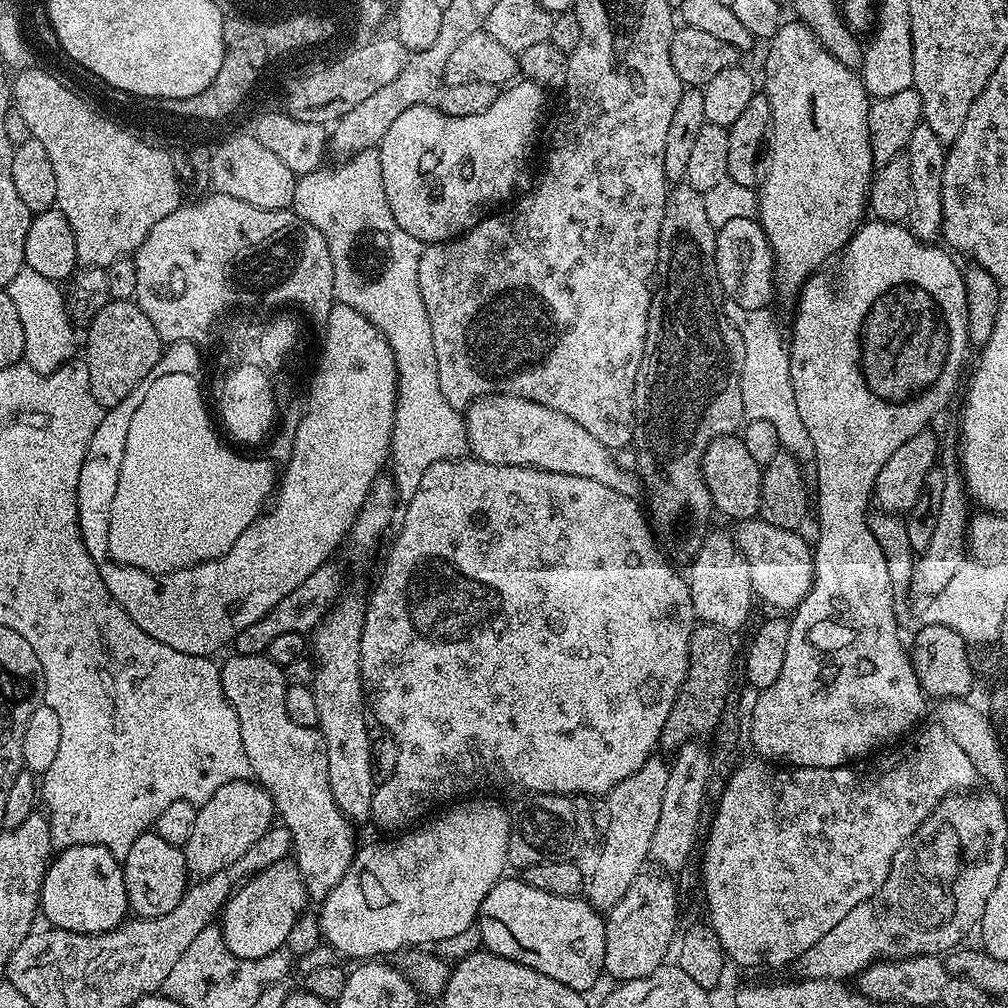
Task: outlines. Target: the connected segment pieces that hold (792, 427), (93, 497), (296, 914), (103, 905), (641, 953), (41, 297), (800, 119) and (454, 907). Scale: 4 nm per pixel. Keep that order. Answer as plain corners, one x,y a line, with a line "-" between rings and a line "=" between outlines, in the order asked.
730,299
723,301
724,313
729,322
742,334
744,361
740,371
742,386
742,410
748,420
770,422
778,430
781,449
796,457
801,465
808,466
815,461
816,451
798,418
798,402
794,402
794,386
790,382
790,348
786,336
780,333
776,320
768,308
746,310
738,302
=
120,404
105,411
100,420
98,430
90,438
90,446
86,450
86,458
82,462
82,470
76,487
76,501
80,511
80,536
84,539
90,558
99,568
110,563
108,559
108,539
110,538
110,506
114,506
114,494
118,494
118,478
122,470
122,454
126,454
126,434
128,423
136,408
124,408
=
291,859
280,860
245,880
224,903
222,931
228,949
238,958
257,960
271,952
279,952
287,945
290,930
305,915
310,897
302,874
=
97,844
70,846
59,855
49,863
46,877
47,883
60,891
60,909
51,923
71,932
109,932
124,923
130,909
124,869
117,856
=
641,871
640,875
634,878
634,882
630,882
626,894
622,894
620,901
606,912
604,972
612,975
616,982
641,980
654,974
654,970
658,970
669,959
668,951
671,948
673,951
674,941
678,936
673,877
659,871
648,871
=
27,266
20,269
6,289
8,296
17,307
18,318
22,321
26,337
23,361
34,371
48,375
61,365
69,363
74,352
75,327
65,308
63,289
55,282
=
792,18
790,22
781,23
780,28
767,41
768,53
764,56
764,84
762,80
762,94
770,102
770,114
772,115
772,127
770,129
770,148
772,153
766,156
766,171
758,184
758,219
760,229
766,234
768,245
772,247
772,259
774,261
774,284
775,287
786,296
795,297
809,278
817,275
820,268
828,259
843,252
850,238
860,229
862,221
866,216
868,207
868,191
872,185
874,165
872,162
872,151
870,150
870,130
868,129
868,110
870,97
864,89
864,81
853,69
842,66
834,54
830,54
818,42
818,38
808,27
=
488,798
465,799
463,802
457,803
455,806
441,811
439,815
432,818
437,818
437,820
429,819
427,822
421,823
419,826
413,827
411,830
397,835
395,839
384,838
388,840
382,841
381,844
368,844
365,848
363,845
363,847
357,851
356,857
352,860
350,870
346,870
346,874
343,878
333,886
331,891
328,892
328,896
319,905
320,912
318,911
318,919
323,943
327,945
337,957
338,955
349,956
349,958
352,959
352,962
372,962
377,958
388,958
388,955
390,955
391,952
400,952
403,948
408,948
407,950
416,950
421,946
424,946
420,944
440,944
443,940
452,940
455,936
462,935
471,924
473,927
473,925
477,923
480,915
480,907
486,898
486,894
490,894
490,890
494,890
494,886
505,875
504,868
507,869
509,867
509,809
507,807
503,808
500,804
491,804
490,801
484,799

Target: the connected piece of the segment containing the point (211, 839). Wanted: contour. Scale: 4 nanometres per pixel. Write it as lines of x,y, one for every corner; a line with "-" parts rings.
251,779
226,782
226,786
218,786
205,804
199,805
194,818
194,830
184,843
184,857
189,873
193,877
203,878
210,874
218,874
218,870
226,870
242,853
262,834
266,834
274,824
272,795
259,783

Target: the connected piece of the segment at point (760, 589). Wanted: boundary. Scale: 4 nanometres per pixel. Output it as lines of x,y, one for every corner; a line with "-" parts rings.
759,518
739,521
735,528
736,545
746,558
746,566
750,566
750,582
755,599
776,608
772,610
796,609
812,585
813,549
809,541
807,544
799,531
782,530

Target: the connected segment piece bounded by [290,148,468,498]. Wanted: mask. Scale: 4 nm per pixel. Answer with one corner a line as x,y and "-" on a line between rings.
376,148
362,150
355,156
347,157
343,162
340,162
337,168
332,168
329,172
324,171
307,172
306,175
297,179
290,208
298,218
302,218
310,226
319,230
322,238
326,238
326,246
330,246
330,262
334,262
334,290
331,295
334,297
335,303
345,304
354,310
358,310
358,314
366,317
384,335
390,350
394,354
394,362
396,363
396,413
392,427
392,446
390,449
390,472
392,468
392,473
390,473
390,479
396,485
397,493
401,497
407,498
416,493
418,482
422,482
422,474
426,474
426,470
430,470
430,466
434,462
459,460
468,452
468,431
464,425
461,409
450,406
450,402
446,402
446,398
442,394
442,386
438,382
438,361
434,359
434,334
430,334
430,314
426,314
426,302
422,302
422,290
418,290
418,262
420,261
422,245
418,238
406,234
406,230
402,230
402,226
398,226
398,222
390,210
390,202
386,202
386,190
382,186
380,154

